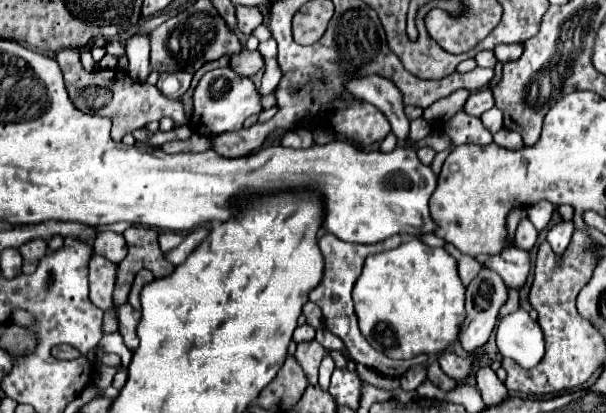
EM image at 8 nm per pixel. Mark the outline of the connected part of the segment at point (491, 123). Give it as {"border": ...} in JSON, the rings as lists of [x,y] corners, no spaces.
{"border":[[[491,108],[489,112],[485,112],[485,114],[481,116],[481,120],[483,120],[485,128],[487,128],[491,134],[495,134],[497,130],[503,128],[503,114],[501,110],[497,110],[497,108]]]}

